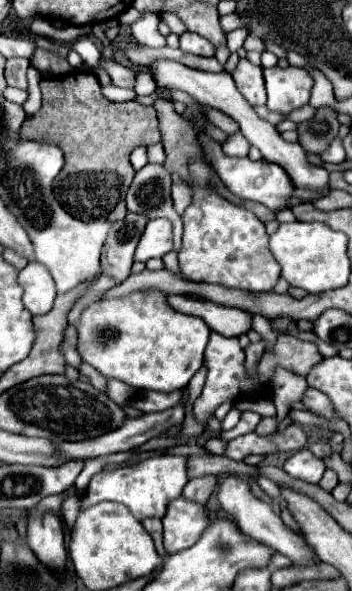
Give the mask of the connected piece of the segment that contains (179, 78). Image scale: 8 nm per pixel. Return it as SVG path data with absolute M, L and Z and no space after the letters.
M156 59L148 65L148 69L150 69L150 73L152 73L158 87L164 87L164 89L170 89L170 91L184 91L194 101L198 101L200 105L222 111L224 115L232 117L240 125L242 135L250 141L250 145L256 145L260 149L260 153L266 161L282 165L286 169L286 173L290 173L290 179L294 183L294 187L304 187L304 189L314 189L314 191L328 191L328 171L324 167L312 165L306 159L306 153L298 143L284 141L280 137L280 133L274 129L272 123L260 119L258 113L254 111L254 107L236 89L234 79L232 79L230 73L226 73L226 71L220 71L220 73L198 71L198 69L190 69L190 67L186 67L178 61L170 61L170 59Z

